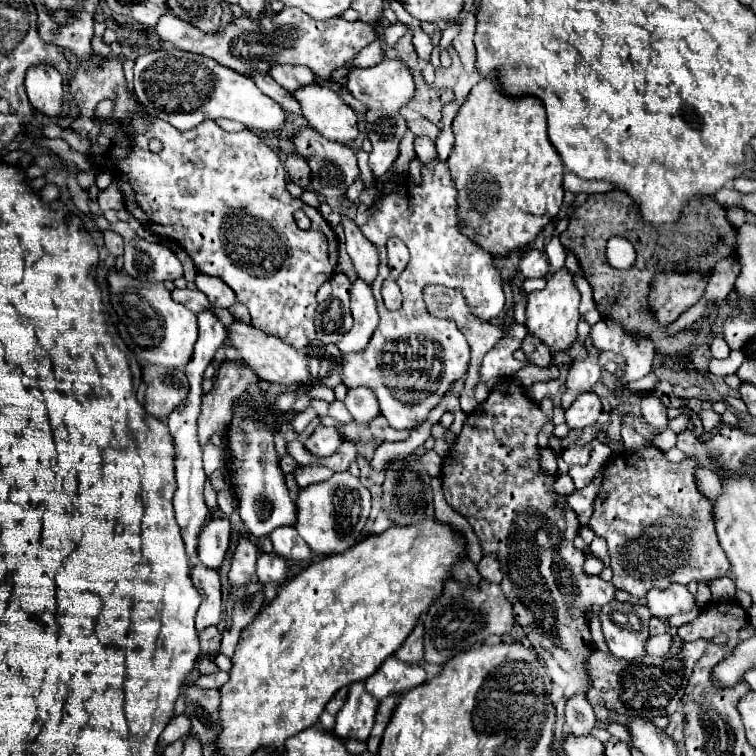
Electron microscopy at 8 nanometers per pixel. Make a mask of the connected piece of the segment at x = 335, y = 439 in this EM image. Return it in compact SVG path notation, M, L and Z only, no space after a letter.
M318 426L314 430L314 434L308 438L306 448L314 454L314 456L332 456L340 446L342 446L342 434L338 432L338 428L324 428Z

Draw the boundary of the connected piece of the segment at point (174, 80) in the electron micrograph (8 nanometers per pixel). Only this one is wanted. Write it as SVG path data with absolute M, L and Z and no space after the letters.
M178 48L140 56L134 64L134 92L148 114L166 120L180 130L190 130L206 118L236 120L258 132L278 132L286 124L286 110L262 94L248 76L242 76L216 60Z

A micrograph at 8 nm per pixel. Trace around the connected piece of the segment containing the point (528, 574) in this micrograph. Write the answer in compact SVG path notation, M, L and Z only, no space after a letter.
M504 378L486 398L484 404L480 404L472 414L468 414L464 426L462 426L462 432L456 436L456 442L452 444L452 448L448 450L446 458L442 460L442 470L440 470L440 478L442 478L442 490L444 490L444 496L446 496L446 502L458 510L462 516L468 518L470 526L474 528L478 540L480 540L480 546L482 546L482 554L488 556L488 554L496 554L498 560L500 560L500 570L504 574L502 578L502 592L506 594L506 600L510 600L512 608L514 608L514 618L516 622L524 628L534 652L538 654L538 658L546 664L548 668L548 674L552 676L554 684L562 686L564 690L564 698L570 700L574 694L588 694L590 690L590 676L586 672L586 656L590 656L590 652L594 652L594 642L592 642L592 636L590 636L590 626L588 626L588 618L586 618L586 612L588 608L592 608L594 604L608 604L614 600L614 594L616 594L616 588L612 582L604 582L600 576L592 576L592 574L586 574L584 572L584 562L586 562L586 556L582 550L578 550L574 546L574 538L578 536L580 532L580 522L578 522L578 516L576 512L568 506L566 502L566 496L558 494L554 490L554 482L556 482L556 476L552 474L544 474L542 468L540 468L540 446L538 446L538 432L542 430L542 426L548 422L548 416L542 412L542 408L538 406L538 402L534 402L530 396L528 396L528 390L524 390L514 378Z

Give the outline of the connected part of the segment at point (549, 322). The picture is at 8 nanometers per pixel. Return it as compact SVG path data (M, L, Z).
M560 268L556 274L552 274L546 288L528 294L526 328L530 334L538 336L552 352L566 350L576 340L576 326L580 320L578 306L580 306L580 292L574 284L574 276L570 274L568 268Z

